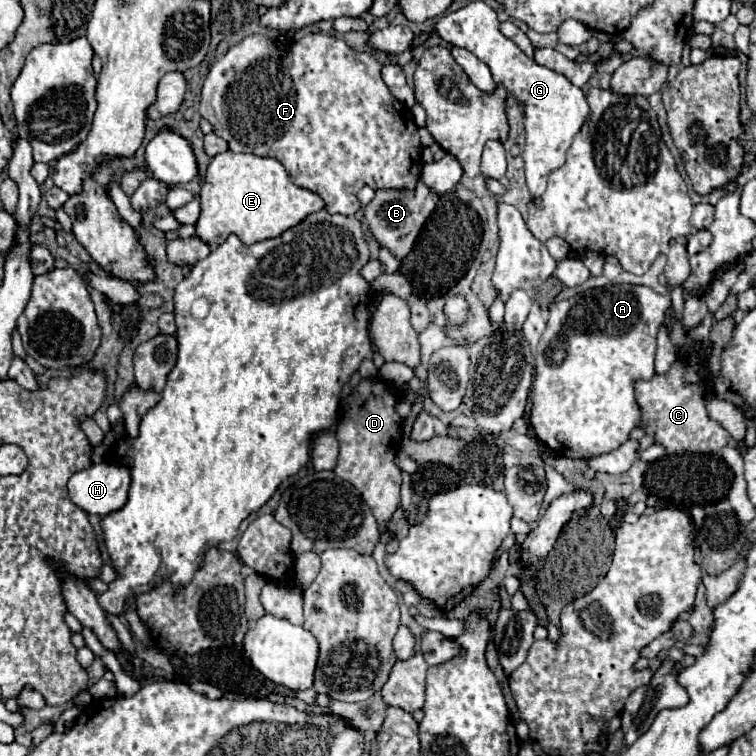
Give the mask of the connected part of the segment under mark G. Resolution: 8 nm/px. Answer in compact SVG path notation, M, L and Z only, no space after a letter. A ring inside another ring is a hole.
M471 2L465 8L443 16L437 22L435 30L445 42L465 48L473 52L481 62L485 62L491 68L493 78L517 100L519 108L523 110L525 124L523 160L527 186L533 196L541 196L547 186L547 176L563 166L565 152L571 146L573 136L587 120L589 106L583 90L573 86L567 76L551 68L539 66L533 58L525 56L513 40L501 34L497 12L485 2Z

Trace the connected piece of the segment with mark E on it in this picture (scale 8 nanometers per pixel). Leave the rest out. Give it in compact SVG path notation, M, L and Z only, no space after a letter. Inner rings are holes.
M231 150L211 160L199 200L201 216L197 220L197 236L211 248L225 242L229 234L235 234L245 246L281 236L309 214L325 208L319 194L291 182L279 160L255 154L235 154Z

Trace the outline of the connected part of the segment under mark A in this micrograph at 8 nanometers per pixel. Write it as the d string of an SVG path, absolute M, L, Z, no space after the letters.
M607 284L549 306L547 330L537 346L535 380L531 386L531 426L543 444L561 456L589 460L627 442L629 432L635 430L641 416L633 382L637 378L651 380L655 374L655 338L669 306L669 294L657 294L647 286L631 284Z

